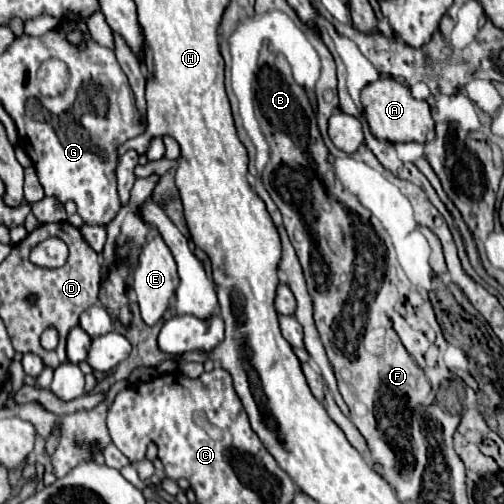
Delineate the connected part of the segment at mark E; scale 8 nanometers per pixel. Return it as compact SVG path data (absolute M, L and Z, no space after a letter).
M155 234L149 242L143 244L143 248L137 256L137 266L133 270L133 290L137 294L137 302L139 302L145 324L153 326L165 314L171 298L175 296L177 286L179 286L179 278L177 278L177 266L171 256L171 250L163 242L163 238L159 234Z

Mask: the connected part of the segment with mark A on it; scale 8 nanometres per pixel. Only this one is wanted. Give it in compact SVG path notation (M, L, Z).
M379 78L361 90L361 102L367 124L375 138L389 142L427 142L429 134L435 132L431 108L425 100L415 100L411 90L393 78Z

